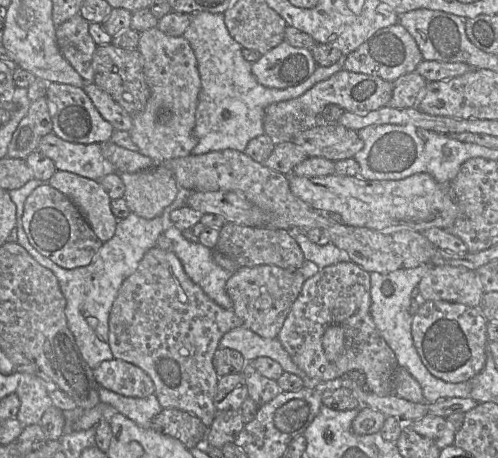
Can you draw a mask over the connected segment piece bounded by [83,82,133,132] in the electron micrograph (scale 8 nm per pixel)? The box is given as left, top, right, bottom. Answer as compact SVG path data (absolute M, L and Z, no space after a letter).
M93 82L85 83L83 90L89 96L102 117L112 124L115 130L129 132L133 126L133 116L122 108L112 97Z

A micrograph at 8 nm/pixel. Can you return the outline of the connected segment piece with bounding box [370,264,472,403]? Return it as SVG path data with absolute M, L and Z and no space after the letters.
M424 264L415 268L398 269L388 274L370 273L371 316L389 347L395 353L399 367L405 368L420 384L425 402L435 403L446 398L469 398L471 384L445 382L435 377L421 360L411 333L413 316L409 312L411 293L420 280L433 269L434 265Z

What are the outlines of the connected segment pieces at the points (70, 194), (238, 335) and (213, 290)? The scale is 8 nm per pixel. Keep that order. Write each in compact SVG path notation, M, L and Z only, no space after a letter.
M56 170L47 183L67 196L78 207L103 243L113 237L118 219L111 210L112 200L99 180Z
M238 326L223 335L219 348L231 348L240 352L246 362L252 362L258 357L269 357L277 361L284 372L299 376L305 387L317 388L325 384L309 378L299 369L277 337L274 339L262 338L244 326Z
M180 232L172 233L172 251L179 258L188 277L224 309L232 309L233 302L226 292L226 283L233 272L219 266L213 259L213 249L199 242L186 240Z

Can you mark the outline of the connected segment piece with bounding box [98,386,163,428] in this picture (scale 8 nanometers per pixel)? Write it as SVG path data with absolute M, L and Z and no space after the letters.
M101 386L98 392L101 402L112 406L143 428L149 428L152 419L163 410L155 394L144 398L126 397Z

